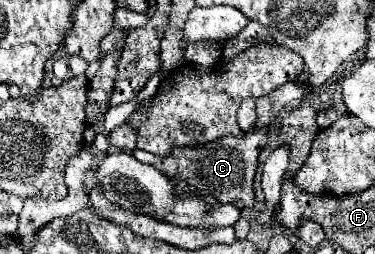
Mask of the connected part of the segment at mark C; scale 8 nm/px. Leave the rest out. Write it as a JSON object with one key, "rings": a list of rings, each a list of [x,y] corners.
{"rings":[[[288,82],[288,84],[272,90],[264,98],[256,100],[258,102],[256,128],[254,128],[254,132],[246,132],[242,140],[232,138],[232,136],[222,136],[214,142],[206,142],[202,146],[196,146],[196,148],[188,148],[188,146],[174,148],[164,158],[156,158],[152,154],[146,154],[142,162],[152,162],[168,178],[178,176],[182,182],[196,188],[198,194],[214,196],[222,204],[242,202],[244,208],[252,208],[254,202],[256,202],[254,200],[254,174],[256,174],[256,166],[258,166],[258,154],[268,144],[268,130],[272,126],[272,120],[276,120],[280,116],[282,108],[286,108],[288,102],[300,100],[304,96],[306,96],[306,92],[304,92],[302,86],[298,86],[296,82]]]}

